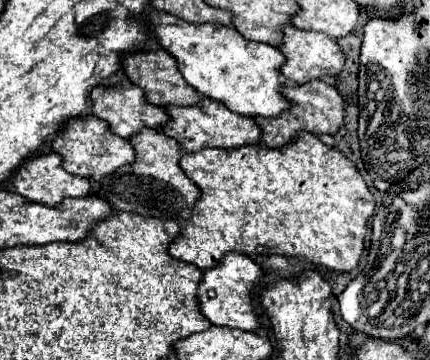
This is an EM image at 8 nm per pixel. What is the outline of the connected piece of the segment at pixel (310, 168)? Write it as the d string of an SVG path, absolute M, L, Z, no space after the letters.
M300 132L298 140L280 150L244 146L234 150L206 148L204 152L186 152L180 166L200 188L202 198L196 202L194 214L182 234L168 248L172 258L192 262L200 270L208 270L218 266L228 252L266 254L266 248L280 248L280 252L288 258L304 258L310 264L324 266L334 272L352 272L358 266L376 200L356 164L336 148L326 146L314 134Z

